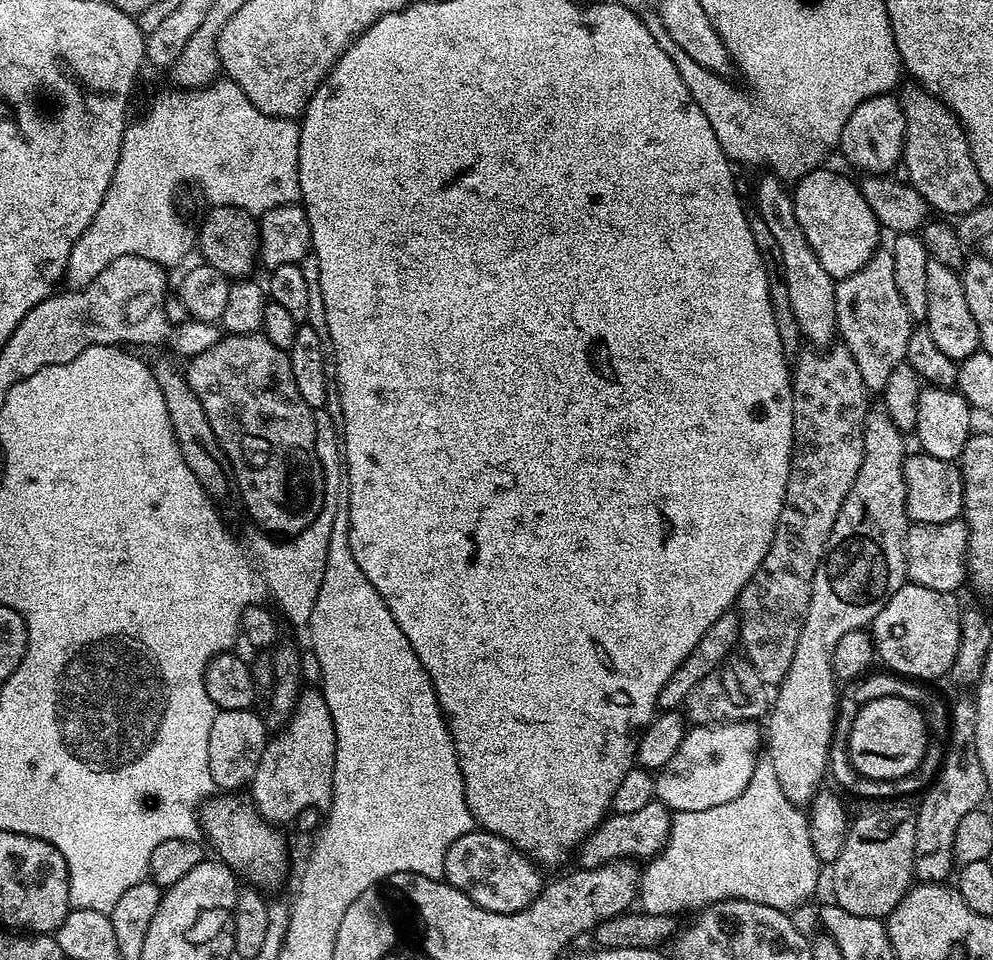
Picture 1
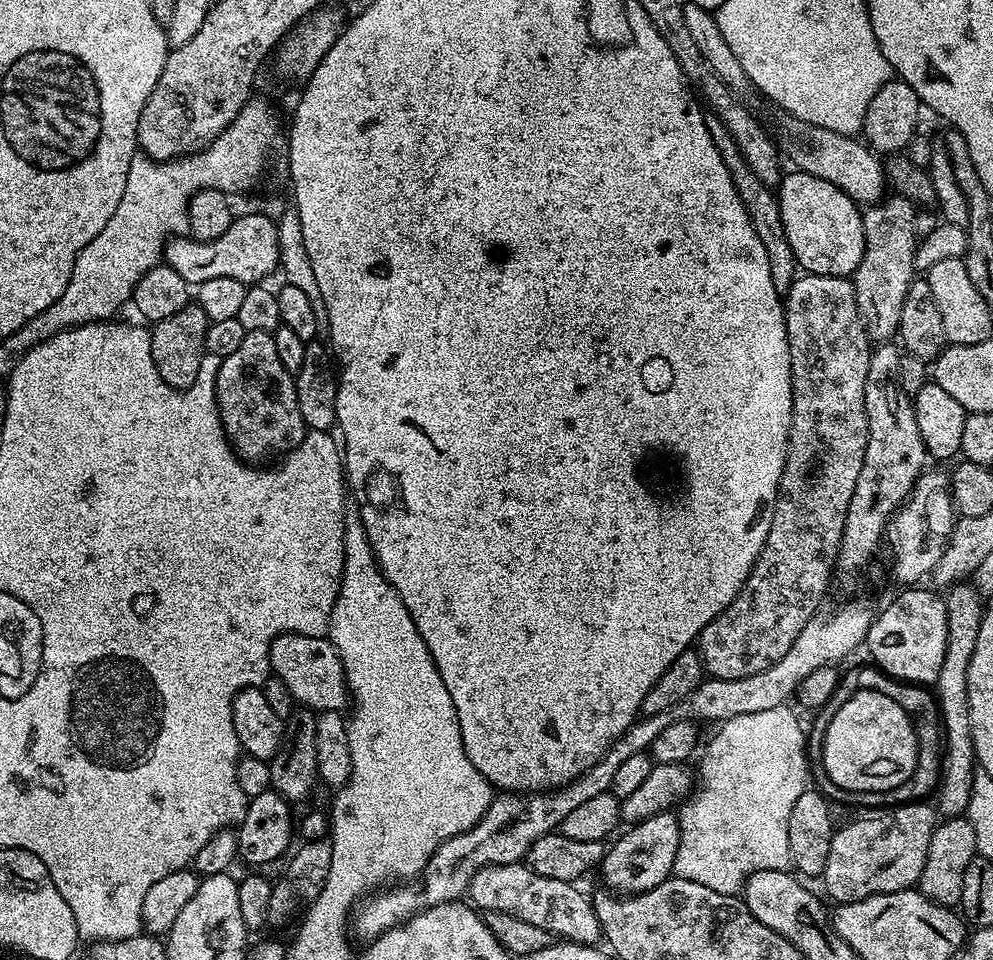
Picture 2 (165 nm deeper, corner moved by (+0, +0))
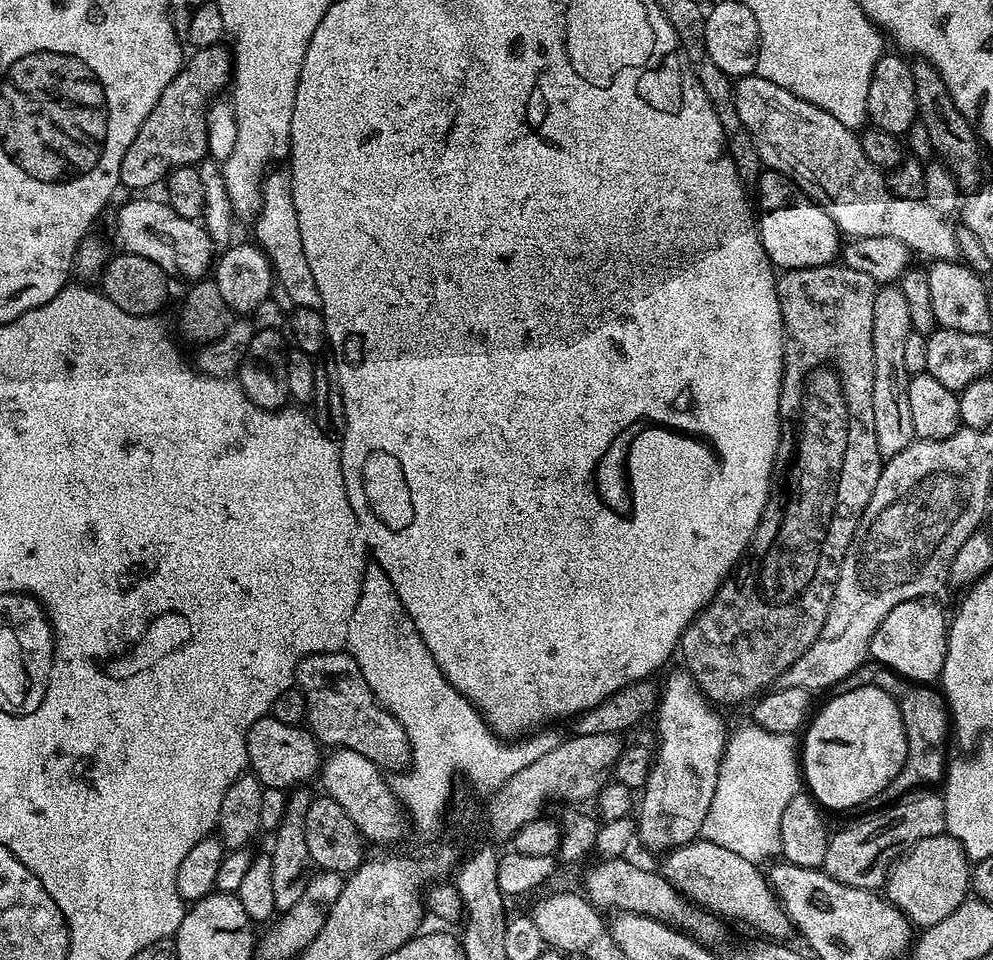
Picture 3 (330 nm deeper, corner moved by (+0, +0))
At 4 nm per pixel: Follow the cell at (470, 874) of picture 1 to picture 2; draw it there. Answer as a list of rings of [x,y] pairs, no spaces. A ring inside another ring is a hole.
[[[527,863],[485,864],[476,869],[470,878],[467,899],[477,909],[484,912],[501,912],[514,918],[522,918],[522,922],[530,922],[534,926],[561,936],[565,941],[578,944],[596,944],[601,939],[600,923],[592,901],[576,889],[575,883],[558,878],[548,878],[546,874],[535,872]]]

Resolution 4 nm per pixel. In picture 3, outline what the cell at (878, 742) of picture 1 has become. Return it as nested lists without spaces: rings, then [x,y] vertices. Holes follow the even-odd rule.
[[[861,684],[850,690],[850,694],[838,694],[828,701],[811,717],[802,740],[802,780],[813,800],[821,809],[848,808],[855,810],[860,803],[874,798],[886,790],[902,770],[908,757],[908,730],[902,722],[896,700],[886,690],[873,684]]]

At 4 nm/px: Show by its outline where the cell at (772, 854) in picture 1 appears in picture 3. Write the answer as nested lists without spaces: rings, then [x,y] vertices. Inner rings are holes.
[[[747,726],[748,728],[740,728],[736,733],[727,737],[724,745],[724,757],[720,763],[718,770],[718,786],[714,786],[714,802],[710,802],[710,810],[706,814],[706,822],[702,822],[702,830],[700,836],[705,840],[714,842],[714,846],[726,846],[726,850],[734,850],[734,854],[742,854],[742,858],[747,860],[755,860],[757,862],[765,862],[771,856],[774,858],[780,856],[780,831],[782,830],[782,813],[786,811],[786,806],[790,803],[790,798],[794,798],[796,793],[802,788],[802,764],[798,759],[798,744],[796,744],[791,735],[782,732],[771,732],[765,728],[755,726]]]

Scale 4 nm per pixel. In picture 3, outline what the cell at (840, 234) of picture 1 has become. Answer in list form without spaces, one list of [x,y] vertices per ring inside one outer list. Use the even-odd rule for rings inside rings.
[[[761,171],[760,179],[755,181],[754,184],[754,192],[755,188],[757,194],[760,195],[760,204],[758,200],[758,227],[762,246],[777,269],[817,268],[823,264],[833,263],[841,255],[842,233],[840,229],[831,220],[827,209],[813,201],[811,197],[805,196],[790,176],[784,176],[776,171]]]

